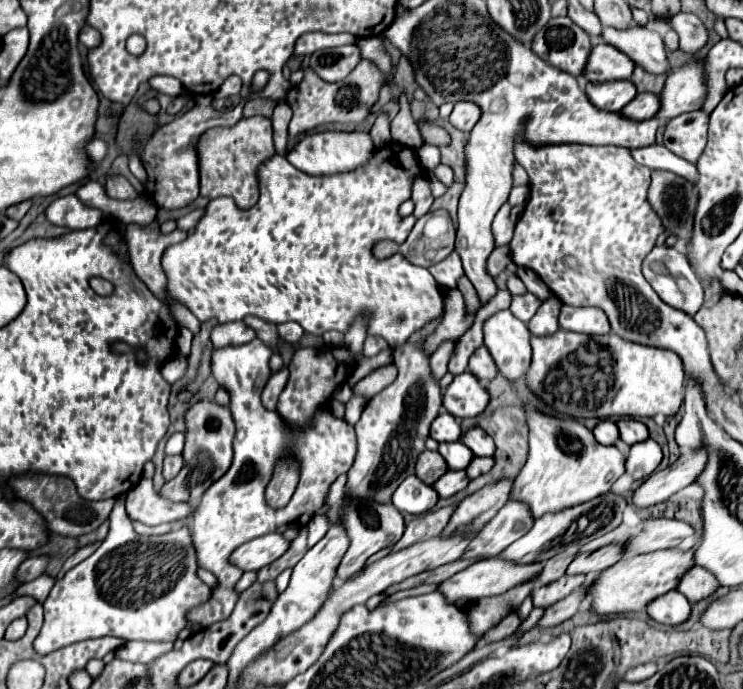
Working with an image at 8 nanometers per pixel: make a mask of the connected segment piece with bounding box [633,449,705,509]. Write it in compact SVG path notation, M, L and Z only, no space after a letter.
M705 449L697 453L683 453L673 465L663 471L655 471L633 493L633 505L639 509L663 503L673 493L691 485L705 467Z

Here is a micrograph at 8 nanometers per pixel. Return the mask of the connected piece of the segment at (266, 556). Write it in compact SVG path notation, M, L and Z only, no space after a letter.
M269 533L235 549L231 555L231 563L243 571L259 571L279 559L289 549L289 545L291 543L283 535Z

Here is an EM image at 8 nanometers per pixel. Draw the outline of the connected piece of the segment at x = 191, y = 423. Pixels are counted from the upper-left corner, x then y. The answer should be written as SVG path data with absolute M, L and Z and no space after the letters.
M203 399L199 403L195 403L187 415L187 433L185 437L189 437L189 445L185 445L183 457L185 457L185 465L179 471L179 475L171 481L167 481L159 495L169 499L169 501L189 501L189 503L197 503L203 493L217 481L221 479L221 475L229 469L231 459L233 459L233 449L231 449L231 441L233 441L233 433L235 433L235 425L233 425L233 417L229 413L229 407L219 407L217 403L211 403L209 399Z

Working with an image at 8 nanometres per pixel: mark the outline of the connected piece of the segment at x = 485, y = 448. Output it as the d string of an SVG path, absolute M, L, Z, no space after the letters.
M473 427L463 435L463 443L477 455L477 457L493 457L495 455L495 441L481 429Z

